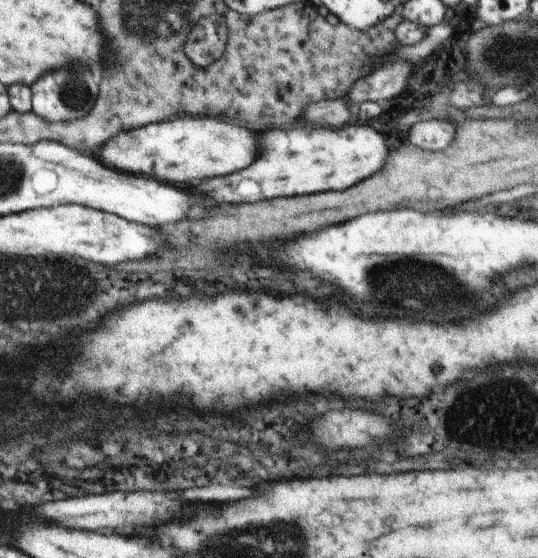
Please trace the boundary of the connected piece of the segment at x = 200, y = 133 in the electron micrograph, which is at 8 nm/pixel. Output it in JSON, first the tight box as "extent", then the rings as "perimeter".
{"extent":[99,117,258,185],"perimeter":[[[179,117],[163,123],[149,123],[139,129],[123,131],[115,141],[107,141],[99,149],[103,165],[111,165],[119,171],[139,173],[140,176],[159,177],[159,181],[171,181],[171,185],[195,185],[203,179],[229,175],[233,169],[247,167],[258,159],[258,143],[255,133],[239,127],[235,121],[222,118]]]}

